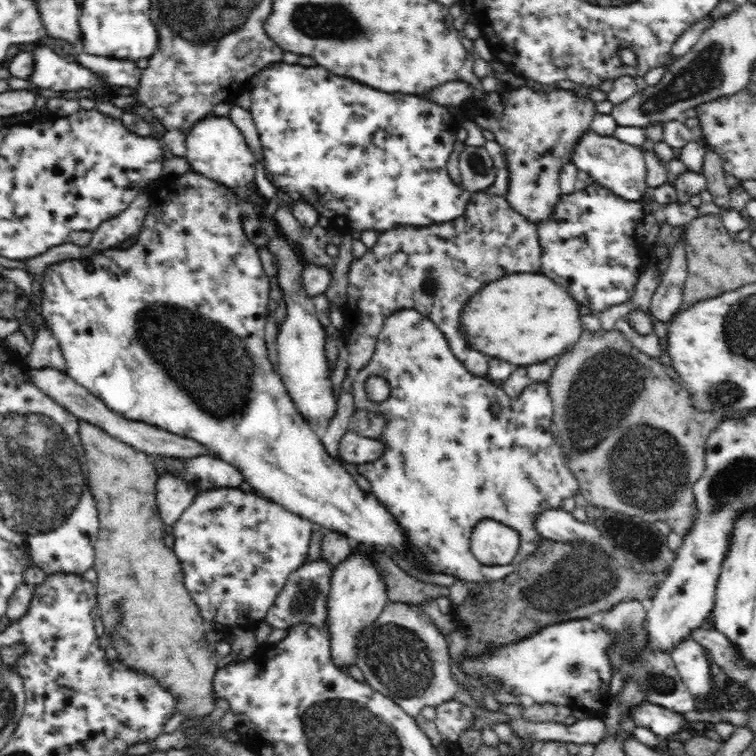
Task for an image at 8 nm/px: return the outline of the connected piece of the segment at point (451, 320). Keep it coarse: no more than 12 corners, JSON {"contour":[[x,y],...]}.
{"contour":[[487,189],[464,215],[397,227],[349,269],[349,370],[414,309],[488,377],[460,314],[514,272],[540,273],[537,225]]}

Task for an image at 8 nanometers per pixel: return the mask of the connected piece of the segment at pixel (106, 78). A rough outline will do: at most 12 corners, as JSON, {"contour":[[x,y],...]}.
{"contour":[[84,52],[65,56],[103,82],[138,88],[142,69],[135,61]]}

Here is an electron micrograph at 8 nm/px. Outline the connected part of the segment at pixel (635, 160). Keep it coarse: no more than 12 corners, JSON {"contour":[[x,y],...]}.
{"contour":[[590,130],[572,163],[629,201],[645,196],[644,149]]}

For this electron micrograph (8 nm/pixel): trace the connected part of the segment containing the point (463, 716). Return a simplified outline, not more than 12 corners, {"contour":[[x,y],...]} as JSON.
{"contour":[[460,702],[436,707],[433,721],[442,738],[455,744],[476,724],[475,712]]}

